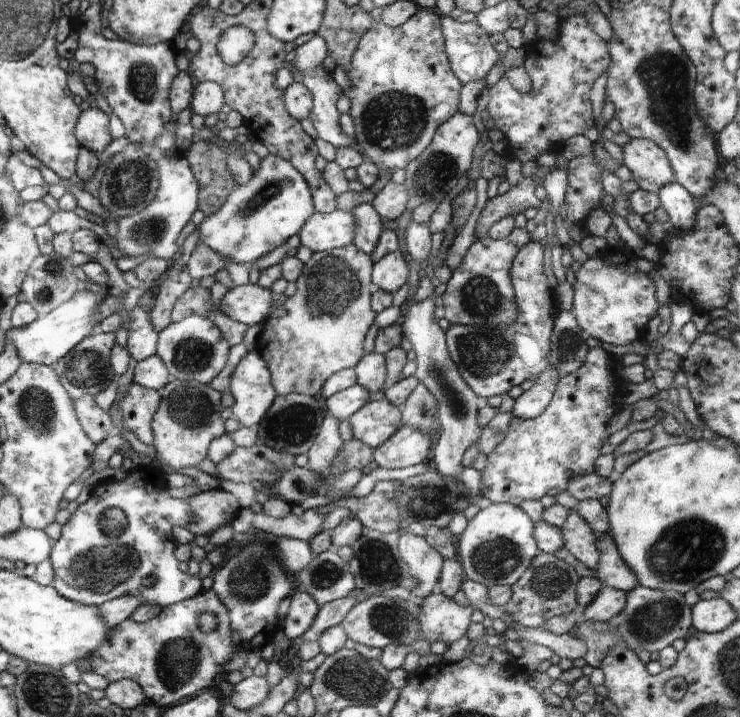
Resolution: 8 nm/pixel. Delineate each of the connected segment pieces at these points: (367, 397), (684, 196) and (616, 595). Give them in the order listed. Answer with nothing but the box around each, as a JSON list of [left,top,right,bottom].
[[323,383,374,422],[657,182,699,231],[582,587,627,622]]

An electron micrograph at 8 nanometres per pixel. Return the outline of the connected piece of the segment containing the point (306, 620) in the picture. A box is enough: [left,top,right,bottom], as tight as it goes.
[281,589,320,640]

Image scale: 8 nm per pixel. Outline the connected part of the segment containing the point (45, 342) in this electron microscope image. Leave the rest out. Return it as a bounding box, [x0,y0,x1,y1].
[7,287,103,366]

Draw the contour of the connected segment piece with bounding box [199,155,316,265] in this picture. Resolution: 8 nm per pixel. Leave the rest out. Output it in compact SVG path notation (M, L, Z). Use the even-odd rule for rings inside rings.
M268 155L261 160L258 169L254 170L250 181L243 186L237 186L221 211L204 218L200 224L199 241L205 243L218 255L230 256L238 263L243 265L248 262L254 263L282 244L286 244L291 236L298 235L304 225L312 218L314 212L316 212L316 204L314 204L312 190L310 190L305 178L285 159Z

